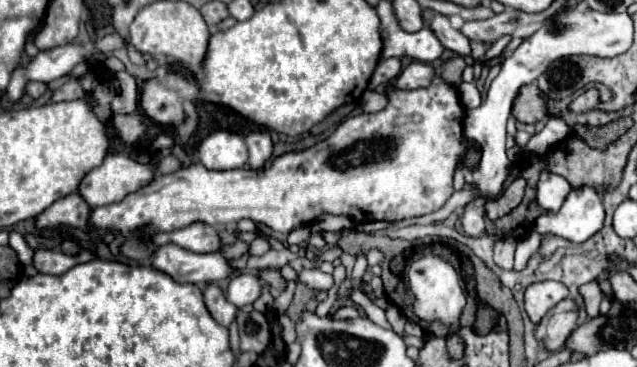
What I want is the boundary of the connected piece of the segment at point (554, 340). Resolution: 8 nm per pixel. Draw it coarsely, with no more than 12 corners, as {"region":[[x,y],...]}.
{"region":[[563,299],[537,325],[549,351],[573,333],[577,303]]}

